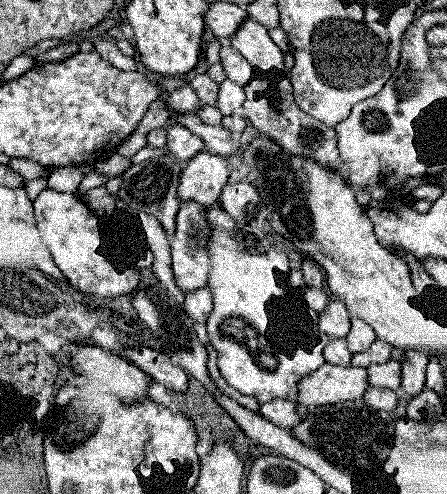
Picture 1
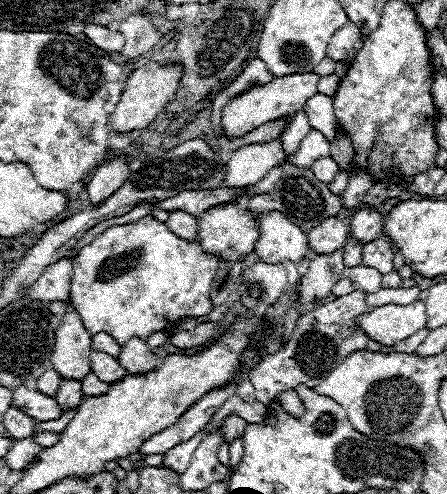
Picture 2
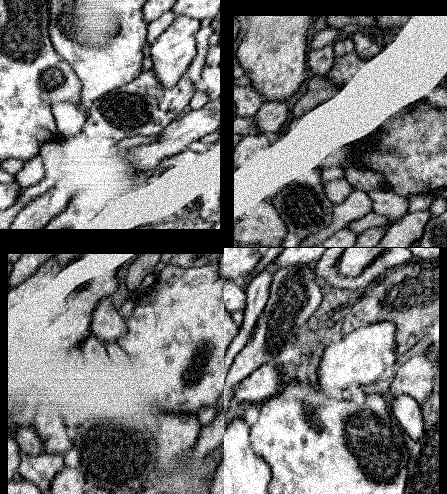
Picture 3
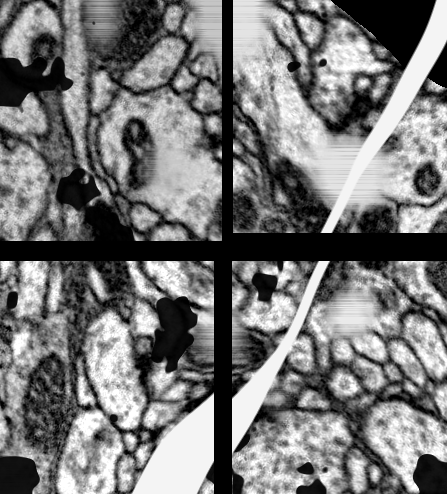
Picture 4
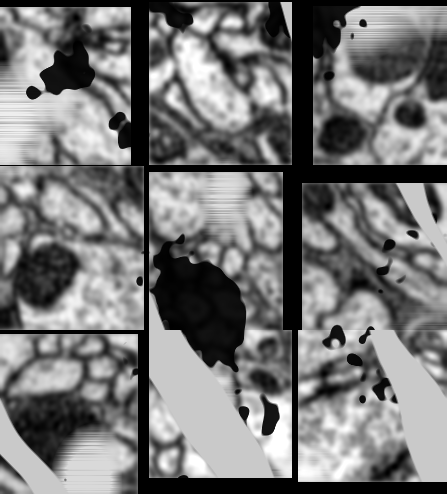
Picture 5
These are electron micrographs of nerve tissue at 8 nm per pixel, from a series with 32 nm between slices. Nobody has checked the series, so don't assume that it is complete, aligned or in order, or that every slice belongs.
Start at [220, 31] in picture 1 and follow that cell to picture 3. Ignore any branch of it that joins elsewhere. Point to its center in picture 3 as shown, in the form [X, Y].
[203, 2]

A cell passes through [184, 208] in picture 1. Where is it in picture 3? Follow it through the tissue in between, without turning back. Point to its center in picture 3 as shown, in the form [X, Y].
[230, 256]

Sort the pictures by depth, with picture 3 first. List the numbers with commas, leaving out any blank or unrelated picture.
3, 2, 5, 4, 1

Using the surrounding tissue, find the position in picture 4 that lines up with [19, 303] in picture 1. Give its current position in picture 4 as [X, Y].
[35, 390]

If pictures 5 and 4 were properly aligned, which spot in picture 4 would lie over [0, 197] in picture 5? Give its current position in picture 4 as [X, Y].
[0, 357]

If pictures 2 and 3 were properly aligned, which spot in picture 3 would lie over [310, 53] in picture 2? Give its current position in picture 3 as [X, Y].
[446, 224]

